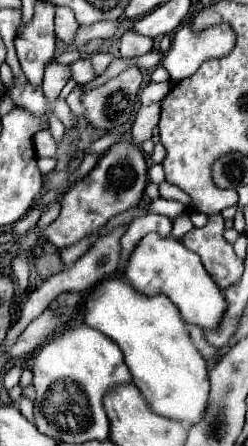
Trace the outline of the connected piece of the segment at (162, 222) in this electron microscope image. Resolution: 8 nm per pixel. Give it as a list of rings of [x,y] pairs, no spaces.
[[[147,212],[145,216],[139,216],[135,218],[125,236],[121,238],[121,262],[119,262],[119,270],[125,268],[127,264],[127,258],[133,250],[133,246],[149,232],[157,232],[159,236],[169,236],[171,234],[171,220],[167,216],[161,216],[161,214],[153,214],[153,212]]]

